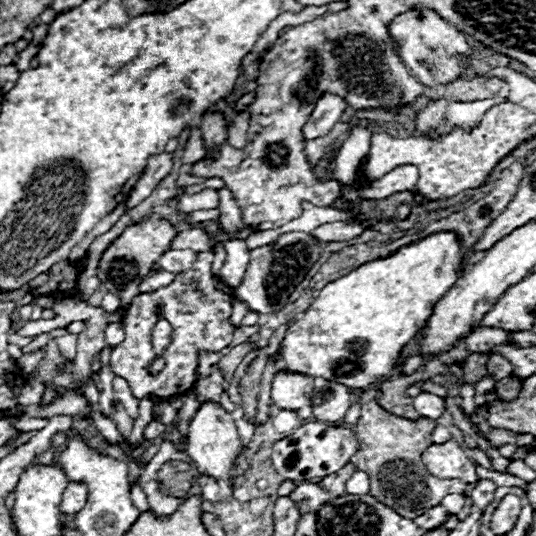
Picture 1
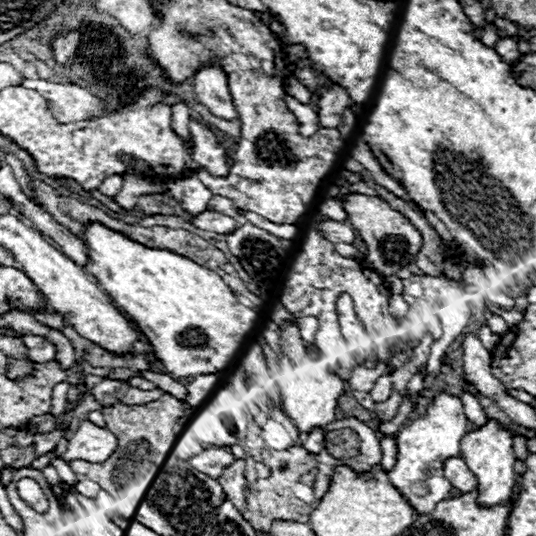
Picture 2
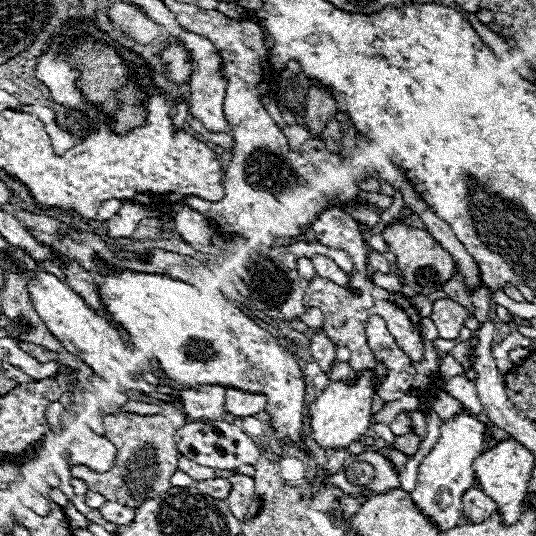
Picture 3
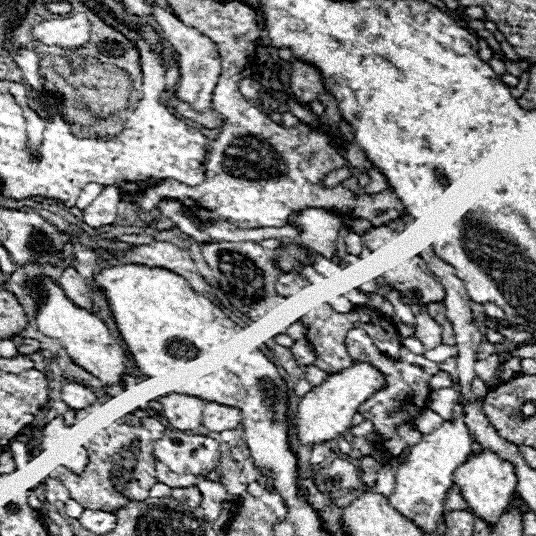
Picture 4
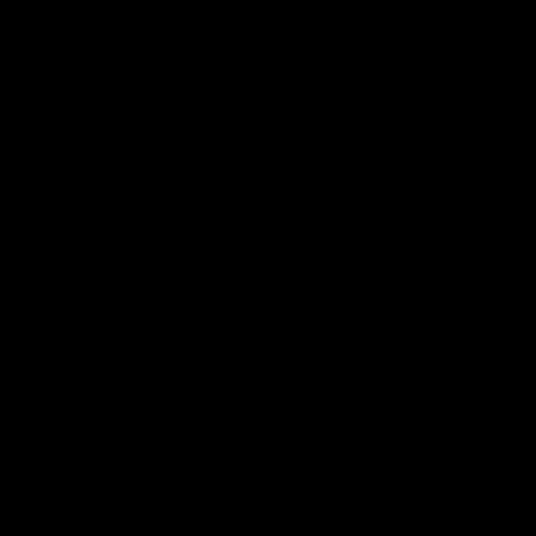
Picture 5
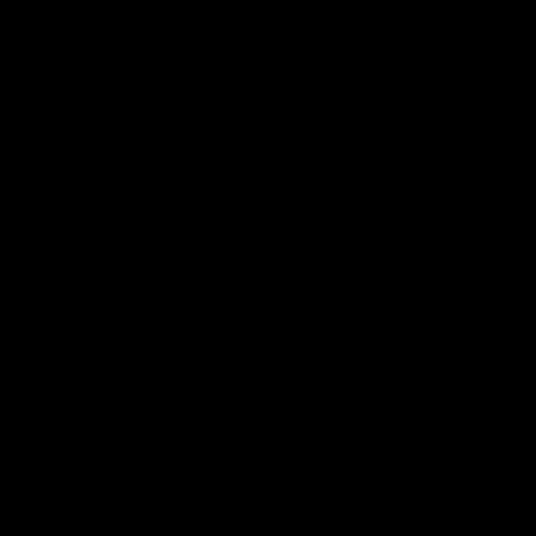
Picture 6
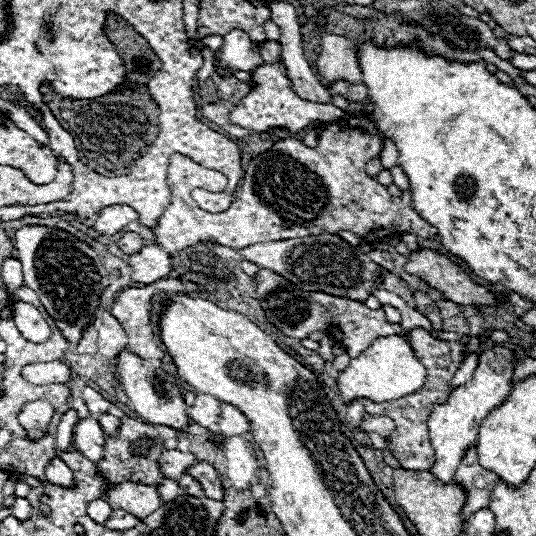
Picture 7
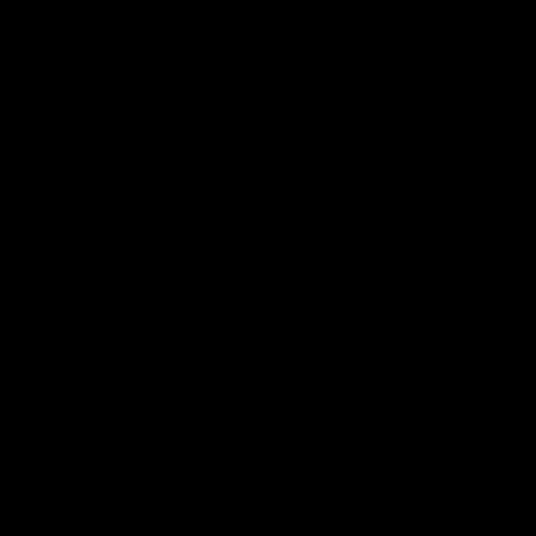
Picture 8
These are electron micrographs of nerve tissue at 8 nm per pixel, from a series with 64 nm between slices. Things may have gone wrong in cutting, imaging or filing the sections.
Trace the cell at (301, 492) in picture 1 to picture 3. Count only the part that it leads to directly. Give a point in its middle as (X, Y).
(220, 488)

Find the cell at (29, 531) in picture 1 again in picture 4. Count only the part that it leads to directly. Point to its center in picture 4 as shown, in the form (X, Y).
(487, 484)

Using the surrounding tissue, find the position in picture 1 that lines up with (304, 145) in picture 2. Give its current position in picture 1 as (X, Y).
(240, 156)

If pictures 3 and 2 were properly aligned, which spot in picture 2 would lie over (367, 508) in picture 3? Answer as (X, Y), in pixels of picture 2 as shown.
(348, 479)

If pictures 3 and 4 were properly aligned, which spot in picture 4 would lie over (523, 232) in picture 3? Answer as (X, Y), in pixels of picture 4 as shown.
(508, 252)

